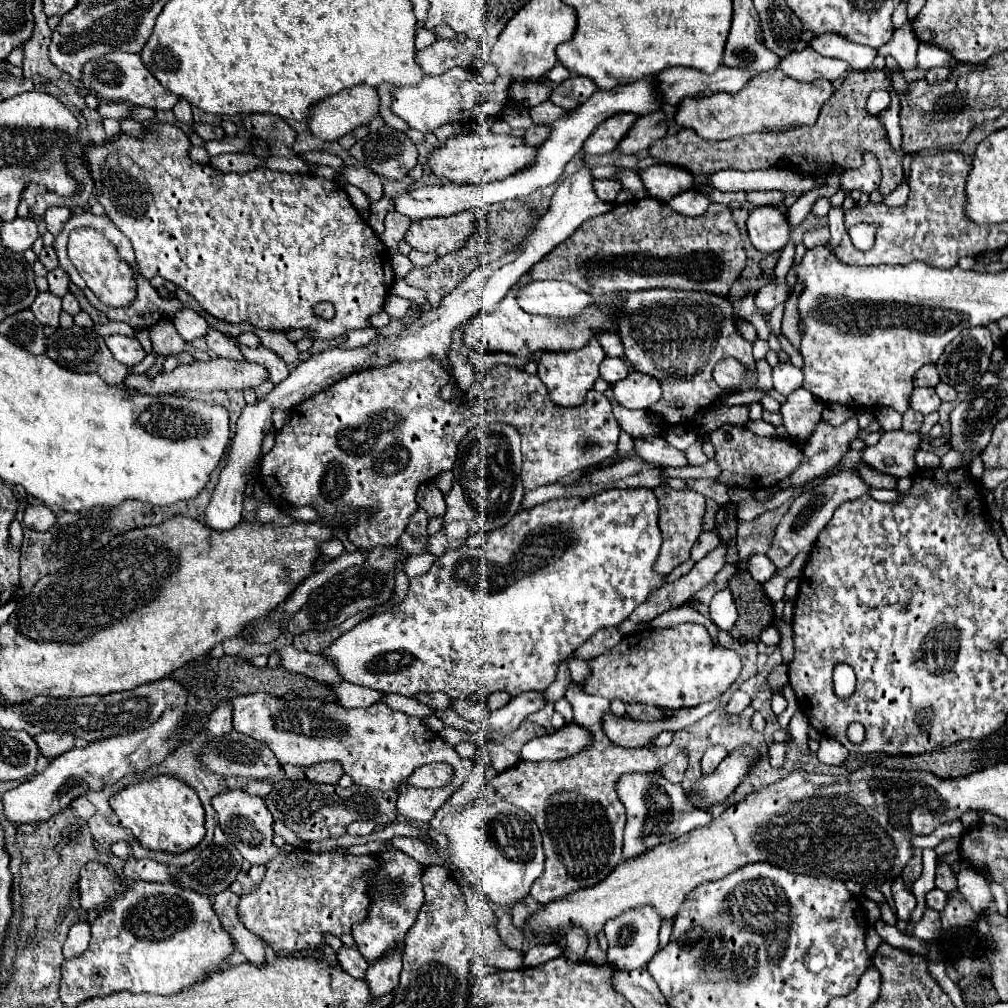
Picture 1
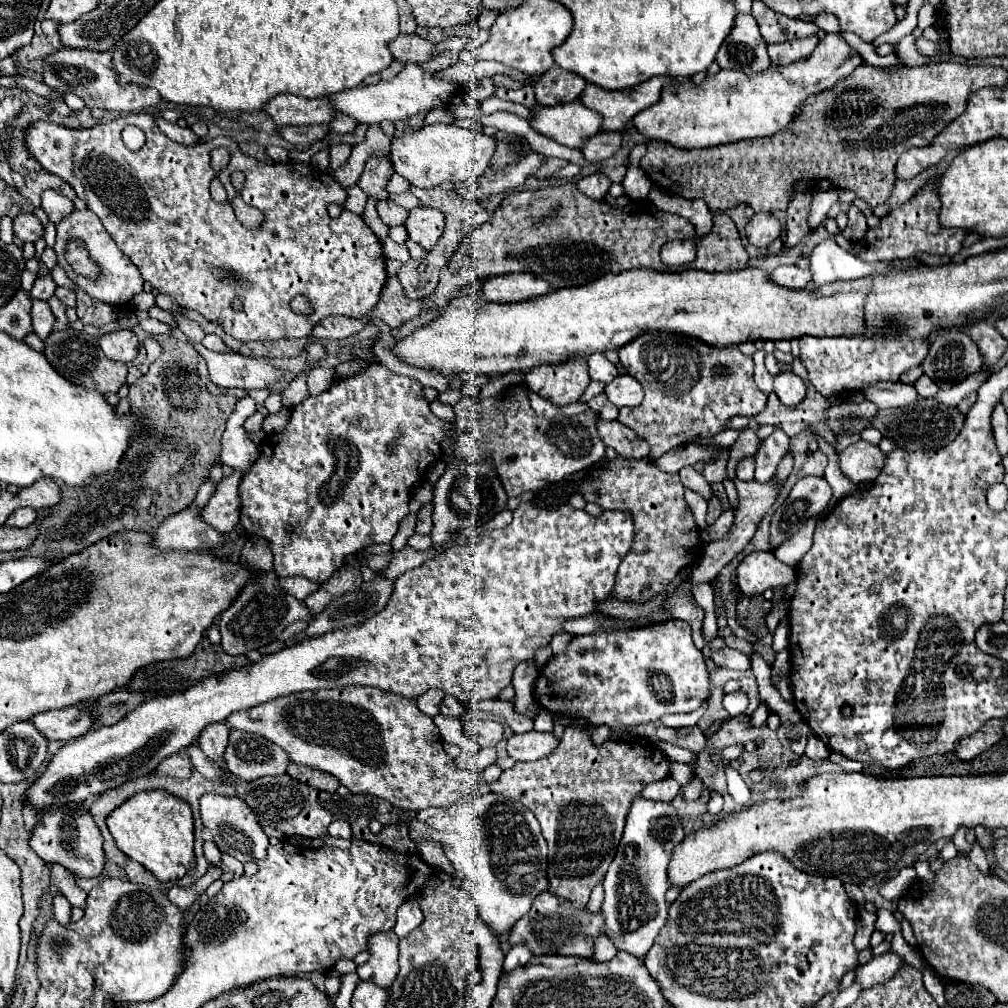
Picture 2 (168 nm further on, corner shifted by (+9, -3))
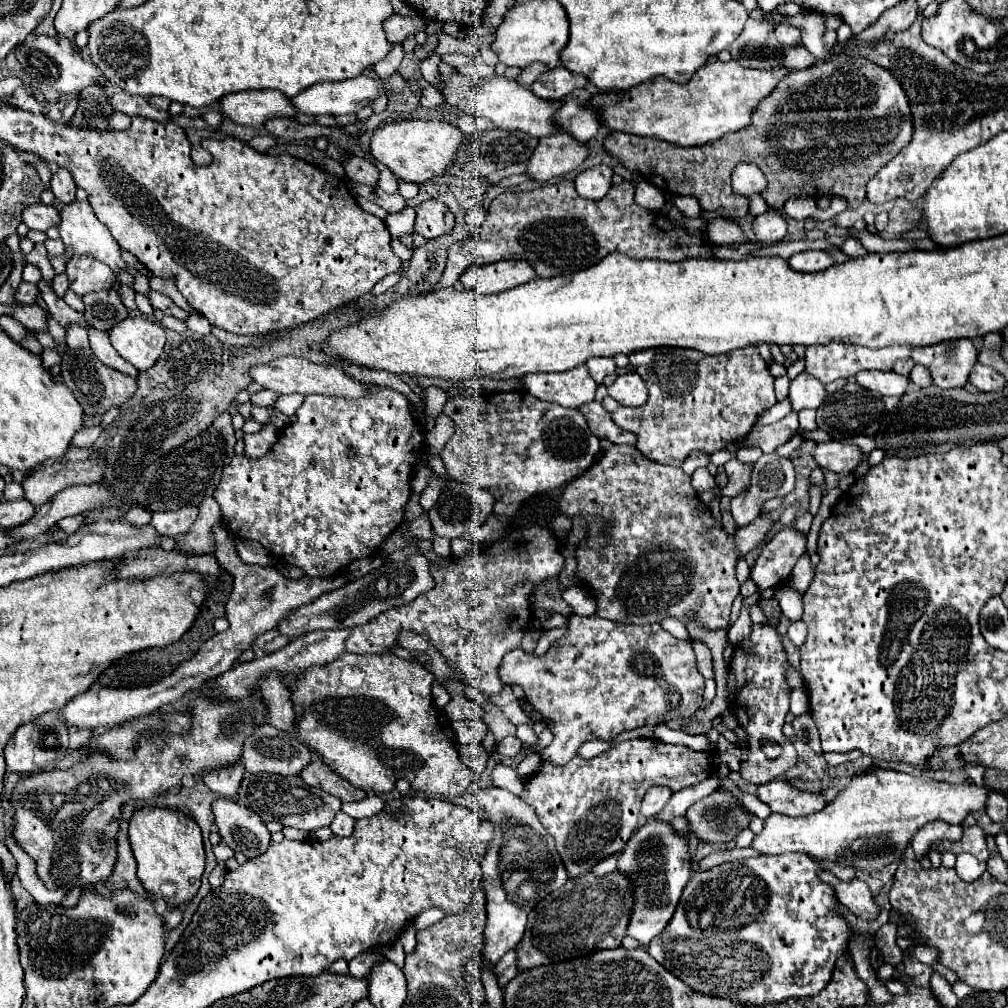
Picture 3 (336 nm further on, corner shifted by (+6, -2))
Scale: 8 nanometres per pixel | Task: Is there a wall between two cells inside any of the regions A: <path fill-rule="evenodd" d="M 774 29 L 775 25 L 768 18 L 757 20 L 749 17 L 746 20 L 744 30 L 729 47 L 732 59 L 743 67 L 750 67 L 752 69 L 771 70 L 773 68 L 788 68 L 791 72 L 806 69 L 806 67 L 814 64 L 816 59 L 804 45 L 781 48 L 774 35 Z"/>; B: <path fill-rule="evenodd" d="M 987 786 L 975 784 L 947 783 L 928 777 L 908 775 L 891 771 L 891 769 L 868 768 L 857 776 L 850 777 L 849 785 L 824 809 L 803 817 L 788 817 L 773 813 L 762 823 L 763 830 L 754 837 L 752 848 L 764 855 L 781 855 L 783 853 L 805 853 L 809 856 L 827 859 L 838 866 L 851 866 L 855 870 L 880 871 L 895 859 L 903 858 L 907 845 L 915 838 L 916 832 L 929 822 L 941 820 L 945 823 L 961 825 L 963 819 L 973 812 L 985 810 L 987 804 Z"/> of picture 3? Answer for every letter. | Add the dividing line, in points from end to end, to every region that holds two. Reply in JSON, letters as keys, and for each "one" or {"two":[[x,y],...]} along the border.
{"A":"one","B":"one"}

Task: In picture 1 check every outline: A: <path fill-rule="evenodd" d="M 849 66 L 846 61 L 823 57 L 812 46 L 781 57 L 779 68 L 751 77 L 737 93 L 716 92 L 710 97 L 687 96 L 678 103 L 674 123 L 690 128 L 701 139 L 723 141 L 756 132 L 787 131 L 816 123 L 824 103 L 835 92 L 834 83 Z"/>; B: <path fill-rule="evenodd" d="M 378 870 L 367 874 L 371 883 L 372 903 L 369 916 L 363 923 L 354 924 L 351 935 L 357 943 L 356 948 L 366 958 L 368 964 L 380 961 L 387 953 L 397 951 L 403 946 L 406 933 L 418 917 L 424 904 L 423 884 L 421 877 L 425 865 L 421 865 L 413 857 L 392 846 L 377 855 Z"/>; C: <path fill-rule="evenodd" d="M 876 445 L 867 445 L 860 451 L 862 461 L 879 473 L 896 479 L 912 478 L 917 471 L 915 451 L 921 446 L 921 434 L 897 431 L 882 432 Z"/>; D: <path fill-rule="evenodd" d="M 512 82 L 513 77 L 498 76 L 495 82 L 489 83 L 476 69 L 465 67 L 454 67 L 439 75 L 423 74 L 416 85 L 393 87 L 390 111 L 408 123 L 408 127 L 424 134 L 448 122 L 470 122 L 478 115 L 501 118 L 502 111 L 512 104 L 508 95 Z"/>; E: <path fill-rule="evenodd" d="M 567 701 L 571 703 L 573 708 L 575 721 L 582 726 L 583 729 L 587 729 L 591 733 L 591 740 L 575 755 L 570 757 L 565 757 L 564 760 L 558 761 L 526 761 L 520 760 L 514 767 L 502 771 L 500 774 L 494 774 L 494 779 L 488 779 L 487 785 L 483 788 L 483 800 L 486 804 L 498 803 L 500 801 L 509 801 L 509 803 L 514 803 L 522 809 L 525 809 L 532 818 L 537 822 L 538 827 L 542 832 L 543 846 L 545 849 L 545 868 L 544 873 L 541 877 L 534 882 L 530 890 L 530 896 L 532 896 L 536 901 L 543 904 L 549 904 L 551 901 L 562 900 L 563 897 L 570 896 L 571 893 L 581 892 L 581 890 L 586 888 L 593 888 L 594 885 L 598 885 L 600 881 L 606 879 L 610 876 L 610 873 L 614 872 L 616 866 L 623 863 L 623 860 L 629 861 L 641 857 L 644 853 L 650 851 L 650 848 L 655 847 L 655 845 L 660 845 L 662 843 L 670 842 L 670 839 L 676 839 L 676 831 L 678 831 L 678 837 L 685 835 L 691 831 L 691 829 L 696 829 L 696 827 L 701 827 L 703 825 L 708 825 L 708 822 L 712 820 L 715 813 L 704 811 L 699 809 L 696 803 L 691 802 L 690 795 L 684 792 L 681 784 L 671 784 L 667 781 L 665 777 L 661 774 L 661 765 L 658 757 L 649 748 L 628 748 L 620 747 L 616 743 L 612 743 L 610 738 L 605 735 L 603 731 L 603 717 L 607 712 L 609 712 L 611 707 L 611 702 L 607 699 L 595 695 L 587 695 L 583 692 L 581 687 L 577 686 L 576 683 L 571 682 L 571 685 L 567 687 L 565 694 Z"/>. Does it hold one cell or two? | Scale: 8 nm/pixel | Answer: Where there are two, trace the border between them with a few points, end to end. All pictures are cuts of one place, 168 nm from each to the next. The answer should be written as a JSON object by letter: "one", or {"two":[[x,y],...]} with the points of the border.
{"A":{"two":[[779,68],[797,80],[809,81],[826,78],[832,81]]},"B":"one","C":"one","D":"one","E":{"two":[[660,772],[631,772],[625,774],[616,784],[626,817],[622,836],[623,859]]}}

